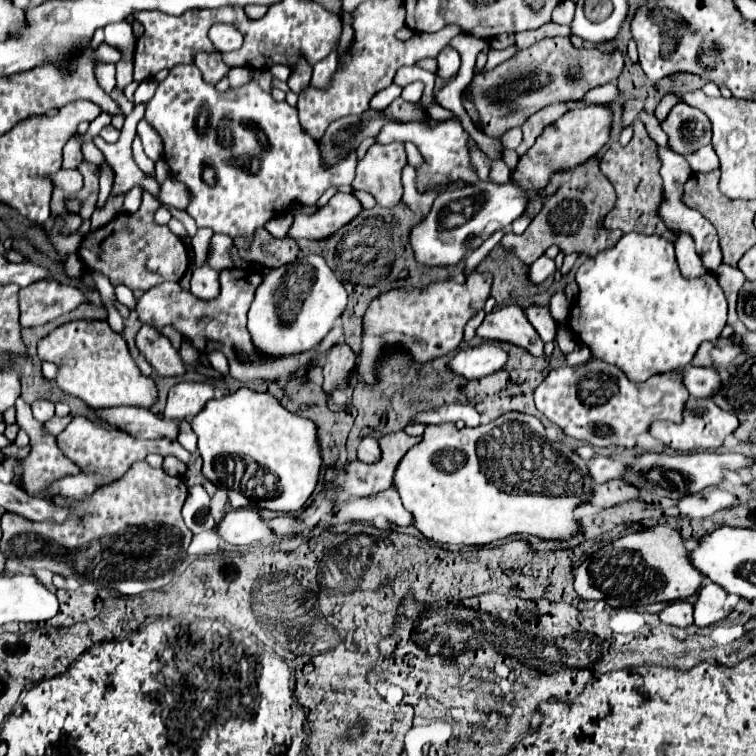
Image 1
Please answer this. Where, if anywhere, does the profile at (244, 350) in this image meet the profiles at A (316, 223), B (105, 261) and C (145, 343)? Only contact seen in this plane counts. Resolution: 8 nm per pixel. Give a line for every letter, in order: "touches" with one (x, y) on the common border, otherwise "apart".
A: apart
B: touches (161, 283)
C: touches (152, 326)

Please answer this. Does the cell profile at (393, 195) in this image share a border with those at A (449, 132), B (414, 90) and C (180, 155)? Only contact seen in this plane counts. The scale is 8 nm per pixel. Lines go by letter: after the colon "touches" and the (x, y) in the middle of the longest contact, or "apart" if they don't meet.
A: touches (389, 142)
B: apart
C: touches (354, 172)

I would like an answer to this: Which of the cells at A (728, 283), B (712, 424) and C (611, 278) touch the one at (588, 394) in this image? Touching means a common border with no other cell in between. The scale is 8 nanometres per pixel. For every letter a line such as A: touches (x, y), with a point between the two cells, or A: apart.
A: apart
B: touches (671, 420)
C: touches (627, 375)

